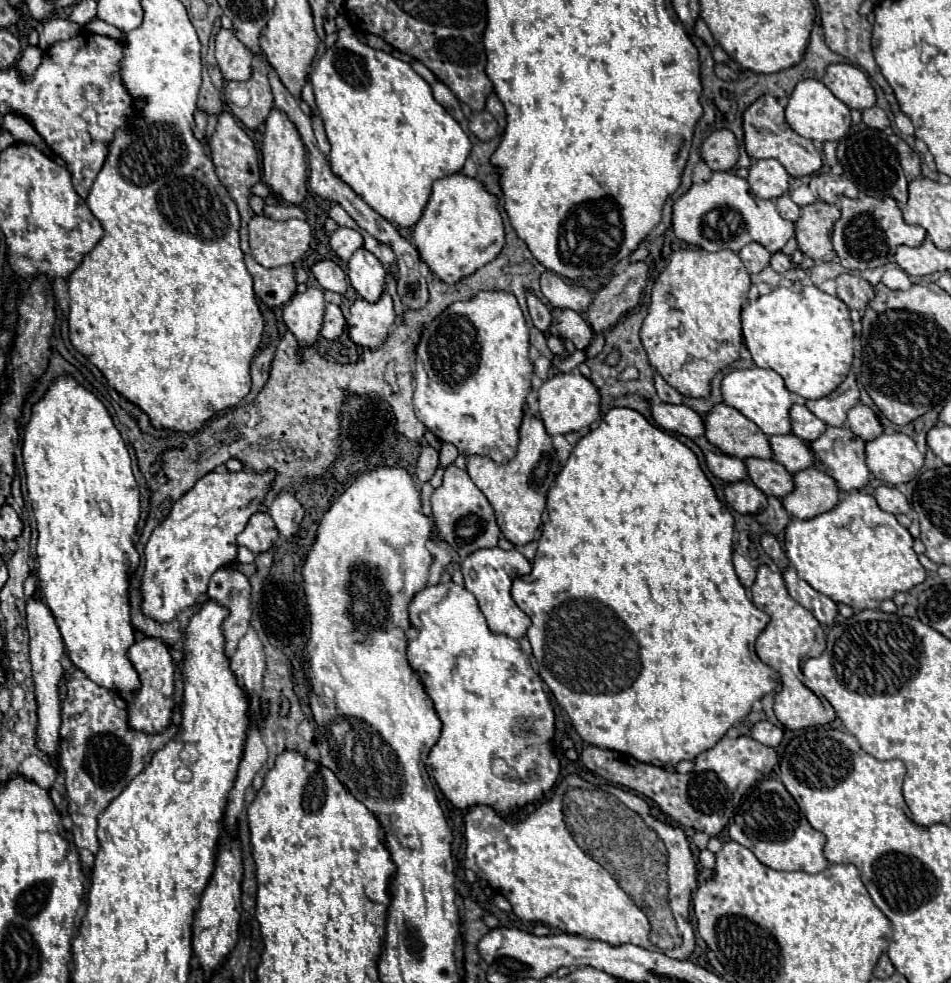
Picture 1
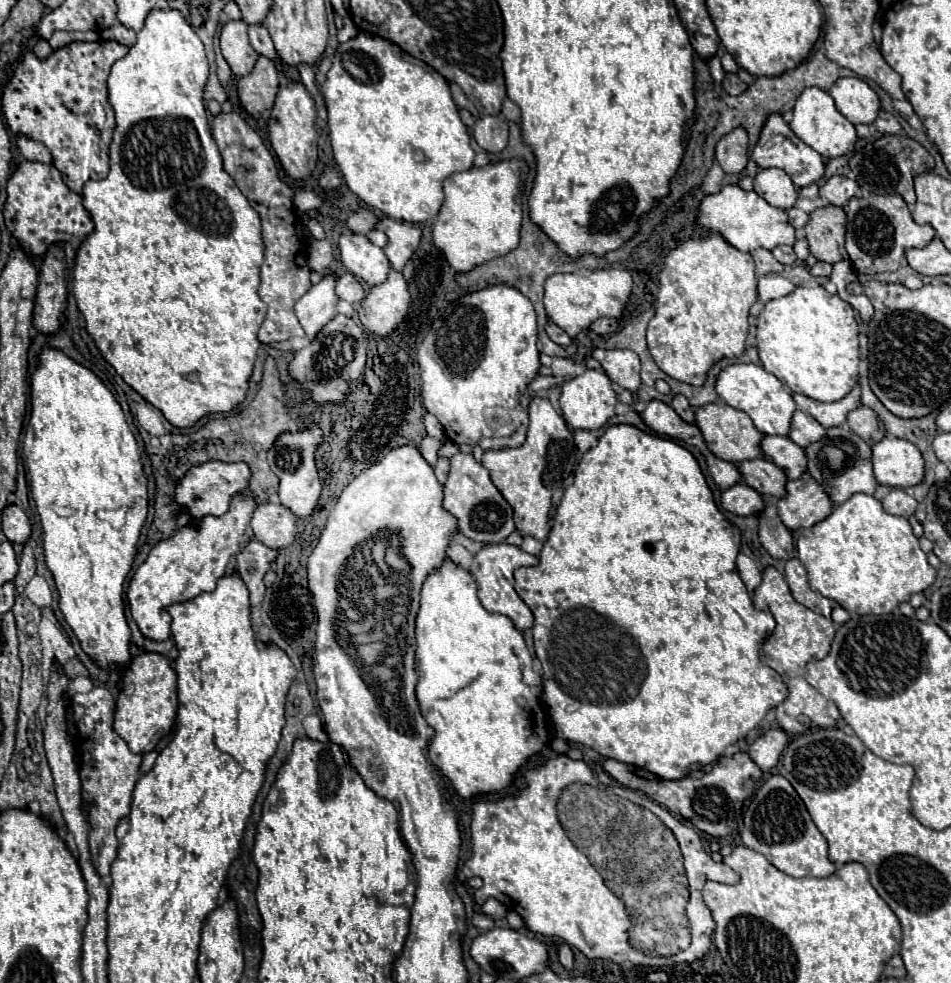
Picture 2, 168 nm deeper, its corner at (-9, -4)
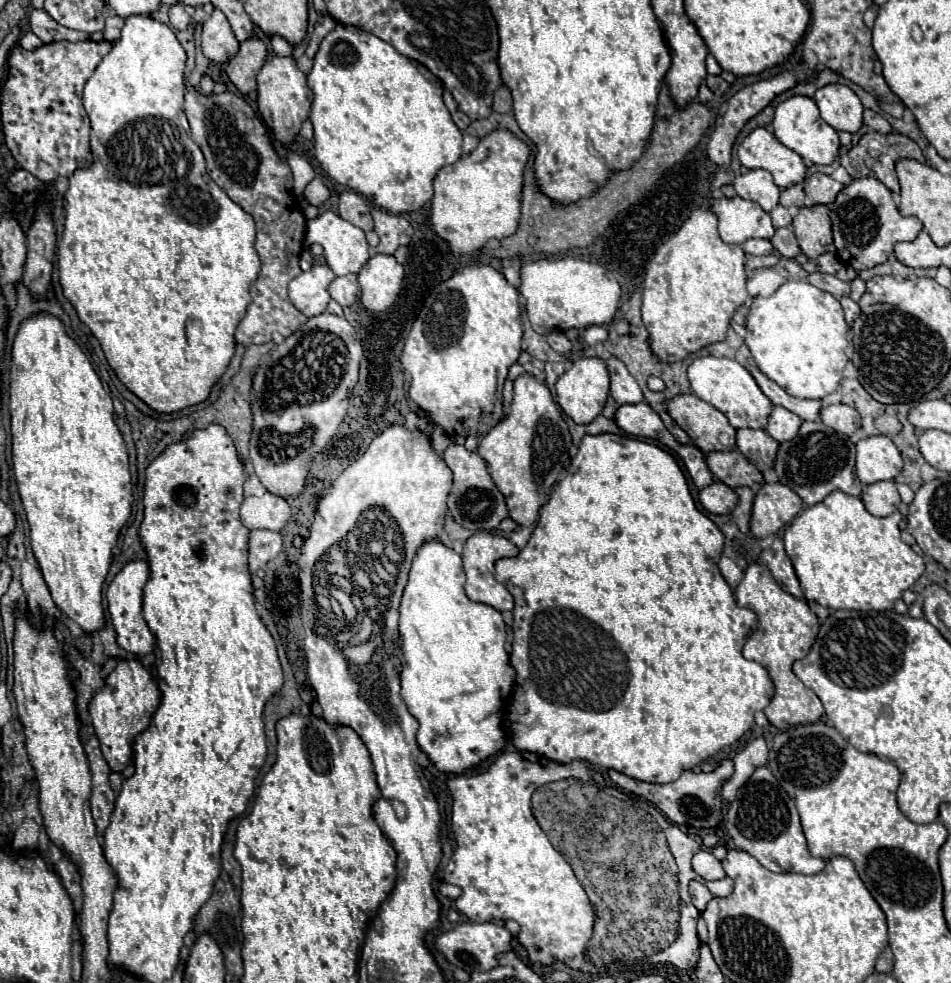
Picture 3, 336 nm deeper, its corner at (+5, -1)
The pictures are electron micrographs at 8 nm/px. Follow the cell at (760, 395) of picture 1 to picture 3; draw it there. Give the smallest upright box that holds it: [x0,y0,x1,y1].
[688,356,774,428]

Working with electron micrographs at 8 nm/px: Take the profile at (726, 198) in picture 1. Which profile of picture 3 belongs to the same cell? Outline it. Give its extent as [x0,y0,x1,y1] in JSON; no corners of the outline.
[712,198,772,244]

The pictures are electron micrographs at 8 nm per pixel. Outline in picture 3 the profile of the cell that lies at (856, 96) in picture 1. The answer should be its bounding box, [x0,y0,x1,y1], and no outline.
[814,84,862,132]

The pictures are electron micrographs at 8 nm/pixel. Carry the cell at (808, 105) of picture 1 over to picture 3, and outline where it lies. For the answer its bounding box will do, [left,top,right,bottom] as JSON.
[772,96,840,164]

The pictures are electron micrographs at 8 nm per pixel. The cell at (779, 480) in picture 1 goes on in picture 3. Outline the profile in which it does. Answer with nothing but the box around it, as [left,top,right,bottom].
[706,450,762,488]

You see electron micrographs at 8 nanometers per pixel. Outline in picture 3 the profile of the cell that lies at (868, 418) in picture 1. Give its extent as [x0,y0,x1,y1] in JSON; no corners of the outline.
[820,404,860,434]

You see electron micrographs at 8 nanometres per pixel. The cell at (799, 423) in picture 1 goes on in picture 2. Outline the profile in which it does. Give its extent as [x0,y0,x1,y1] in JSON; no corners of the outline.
[788,411,826,447]

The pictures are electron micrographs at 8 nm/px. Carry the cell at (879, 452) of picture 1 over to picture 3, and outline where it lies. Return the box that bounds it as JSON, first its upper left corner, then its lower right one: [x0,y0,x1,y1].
[856,436,902,484]

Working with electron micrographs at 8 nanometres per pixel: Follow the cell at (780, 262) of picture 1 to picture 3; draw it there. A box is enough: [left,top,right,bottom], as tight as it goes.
[744,238,774,256]

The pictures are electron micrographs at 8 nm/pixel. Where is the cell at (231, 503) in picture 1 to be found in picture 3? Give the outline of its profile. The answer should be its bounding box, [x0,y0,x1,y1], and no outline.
[106,560,154,656]

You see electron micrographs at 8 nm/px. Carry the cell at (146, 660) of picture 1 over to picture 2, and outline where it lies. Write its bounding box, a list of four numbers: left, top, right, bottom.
[114,653,176,753]

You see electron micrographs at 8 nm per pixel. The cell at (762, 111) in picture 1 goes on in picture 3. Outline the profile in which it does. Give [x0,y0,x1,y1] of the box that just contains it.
[736,128,806,188]

